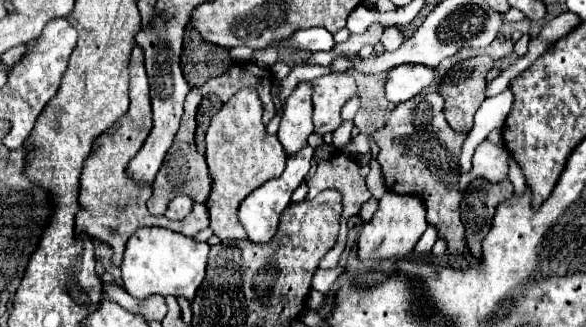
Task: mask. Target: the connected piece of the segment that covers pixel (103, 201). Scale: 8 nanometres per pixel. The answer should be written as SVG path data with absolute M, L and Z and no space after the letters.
M135 46L133 50L133 64L131 64L131 106L127 114L123 114L111 128L107 128L97 140L95 146L91 146L89 156L83 162L83 170L79 176L79 210L75 218L75 234L87 234L89 238L101 240L111 246L113 250L113 262L115 266L121 266L123 250L129 240L129 236L145 226L163 226L173 232L179 232L188 237L193 237L209 226L207 218L207 206L205 204L193 204L193 210L187 218L173 222L165 216L151 216L147 214L147 198L151 196L149 186L139 186L127 176L127 164L129 160L139 152L145 138L149 136L153 128L153 116L151 116L151 98L149 98L149 80L145 72L145 58L143 48Z

